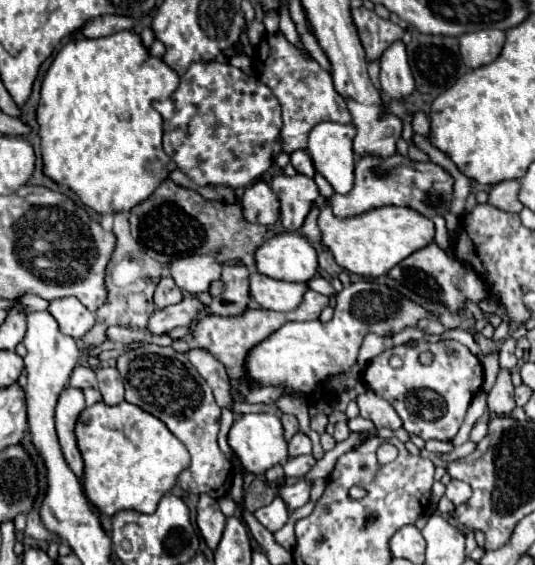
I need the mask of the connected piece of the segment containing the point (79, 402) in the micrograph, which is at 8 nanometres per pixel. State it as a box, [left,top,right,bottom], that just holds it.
[55,387,85,477]

